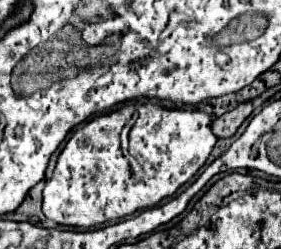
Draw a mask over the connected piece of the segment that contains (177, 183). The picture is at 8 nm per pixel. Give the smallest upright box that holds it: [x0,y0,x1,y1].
[44,103,216,229]

